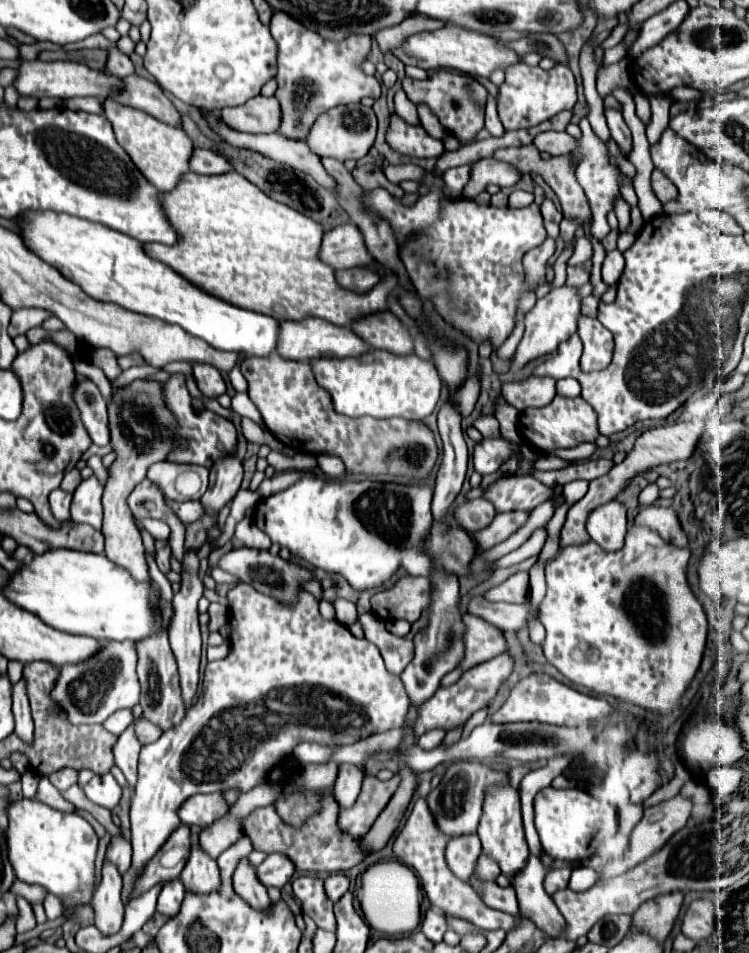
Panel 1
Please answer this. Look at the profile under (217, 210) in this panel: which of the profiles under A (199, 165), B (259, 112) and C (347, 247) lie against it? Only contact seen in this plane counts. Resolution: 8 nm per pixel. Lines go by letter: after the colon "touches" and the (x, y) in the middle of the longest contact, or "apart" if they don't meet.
A: touches (210, 174)
B: apart
C: touches (319, 254)

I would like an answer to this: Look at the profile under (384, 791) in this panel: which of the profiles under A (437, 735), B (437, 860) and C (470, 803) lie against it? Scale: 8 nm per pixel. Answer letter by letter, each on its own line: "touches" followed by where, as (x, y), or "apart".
A: apart
B: apart
C: apart

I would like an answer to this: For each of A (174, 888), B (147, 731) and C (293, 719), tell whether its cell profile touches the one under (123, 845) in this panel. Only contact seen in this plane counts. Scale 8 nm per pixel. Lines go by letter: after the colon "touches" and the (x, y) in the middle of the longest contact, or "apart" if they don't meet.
A: apart
B: apart
C: touches (131, 857)

